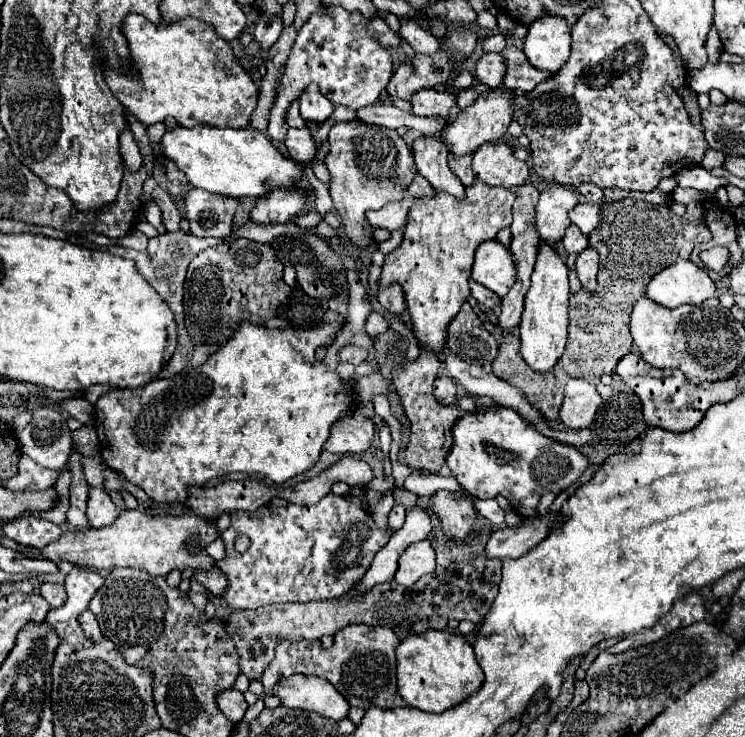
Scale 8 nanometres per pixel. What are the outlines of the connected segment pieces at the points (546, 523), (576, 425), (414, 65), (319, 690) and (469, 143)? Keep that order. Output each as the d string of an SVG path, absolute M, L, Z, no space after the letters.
M544 515L540 519L526 519L518 527L504 527L494 531L486 545L488 557L516 559L524 555L548 535L554 519L556 515Z
M572 379L566 385L564 403L560 407L560 421L570 429L586 429L594 423L594 417L602 405L602 397L596 387L584 379Z
M438 51L432 57L416 55L412 61L406 59L390 77L386 87L388 95L394 99L408 99L412 93L420 89L428 89L434 85L442 85L448 81L454 59L446 55L446 51Z
M310 675L280 677L278 685L272 689L282 705L290 709L314 711L326 719L340 721L348 715L348 701L330 685L330 681Z
M498 87L492 93L484 93L472 107L458 113L458 117L440 133L440 141L446 143L454 157L470 155L476 149L480 149L480 145L496 143L498 139L502 139L512 121L512 97L514 93L504 87Z

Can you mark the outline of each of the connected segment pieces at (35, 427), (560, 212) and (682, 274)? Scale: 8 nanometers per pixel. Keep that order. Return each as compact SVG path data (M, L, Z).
M40 407L34 411L26 429L18 433L18 443L30 459L62 473L72 449L72 433L60 413Z
M554 185L550 189L544 189L540 195L540 201L536 205L536 221L534 229L540 235L540 245L558 245L570 227L568 211L576 205L576 193Z
M678 259L646 285L648 299L668 309L676 309L684 303L698 305L712 297L714 291L716 285L708 273L688 259Z

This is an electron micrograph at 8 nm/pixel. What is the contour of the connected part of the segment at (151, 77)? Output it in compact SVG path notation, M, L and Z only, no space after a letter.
M128 15L124 19L122 31L128 39L130 53L136 63L136 69L140 71L142 81L134 83L132 77L124 77L114 71L106 75L106 81L112 93L120 99L120 103L124 103L124 107L144 125L164 121L166 117L174 117L184 127L206 123L218 127L244 129L248 125L250 115L256 109L258 83L254 81L252 73L236 59L232 47L224 39L216 37L216 33L212 33L212 25L204 25L194 17L186 17L184 21L176 21L174 25L156 25L146 21L146 17L142 15Z

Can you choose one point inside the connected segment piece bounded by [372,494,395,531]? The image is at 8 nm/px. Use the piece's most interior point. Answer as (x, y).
(380, 512)

